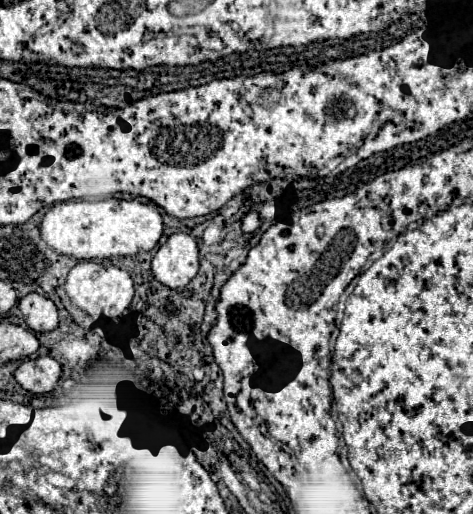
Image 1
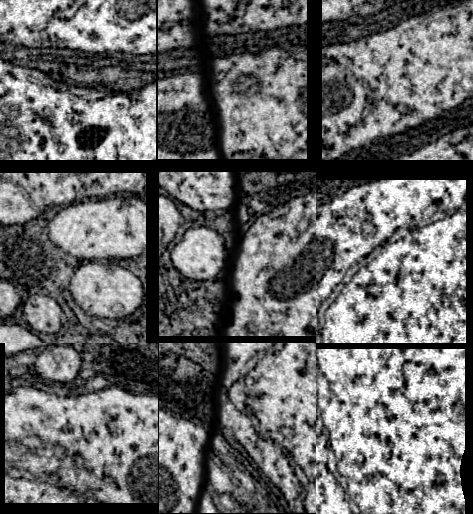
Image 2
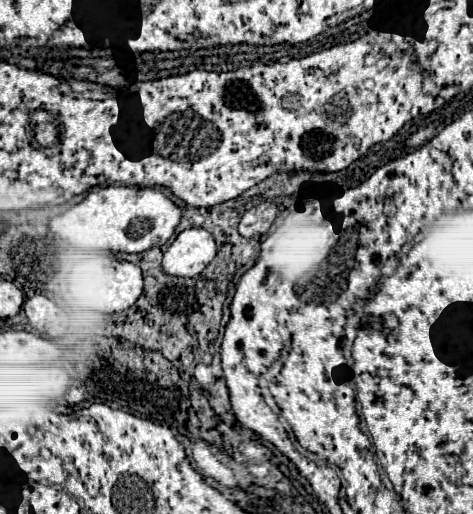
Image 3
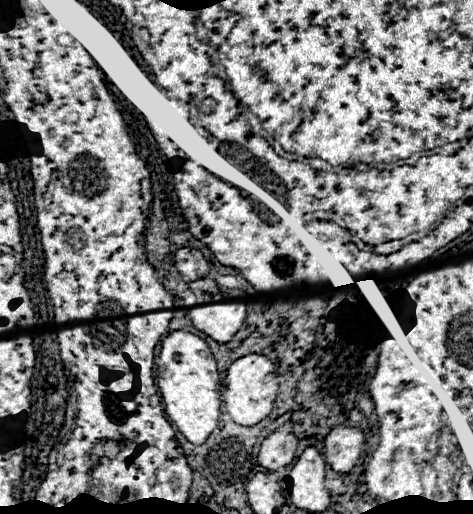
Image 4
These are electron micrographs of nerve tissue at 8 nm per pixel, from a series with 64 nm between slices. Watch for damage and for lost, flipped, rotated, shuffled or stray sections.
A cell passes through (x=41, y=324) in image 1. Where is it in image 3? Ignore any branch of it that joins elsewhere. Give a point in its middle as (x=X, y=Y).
(x=42, y=313)

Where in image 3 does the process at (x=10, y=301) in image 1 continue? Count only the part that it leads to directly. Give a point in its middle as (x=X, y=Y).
(x=1, y=300)

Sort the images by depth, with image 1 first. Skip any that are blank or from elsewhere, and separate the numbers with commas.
1, 2, 4, 3

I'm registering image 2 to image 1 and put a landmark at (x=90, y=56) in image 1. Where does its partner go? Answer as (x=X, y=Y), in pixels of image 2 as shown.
(x=107, y=44)

